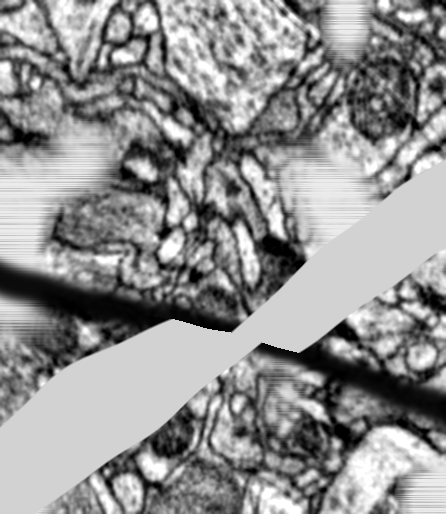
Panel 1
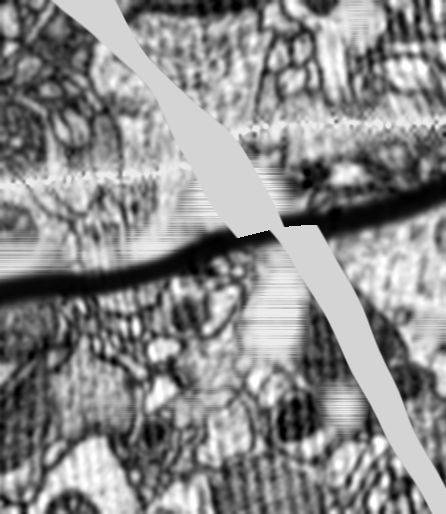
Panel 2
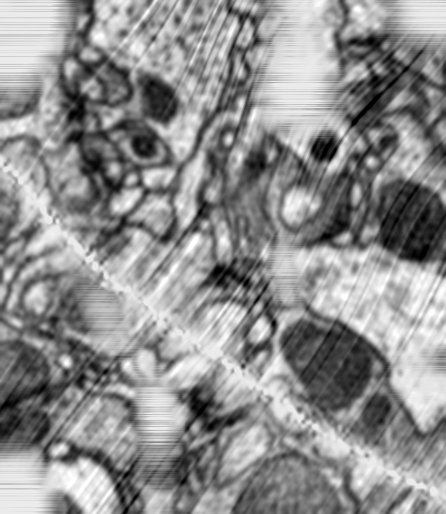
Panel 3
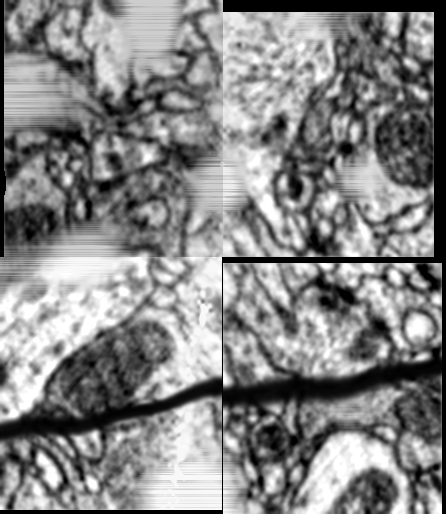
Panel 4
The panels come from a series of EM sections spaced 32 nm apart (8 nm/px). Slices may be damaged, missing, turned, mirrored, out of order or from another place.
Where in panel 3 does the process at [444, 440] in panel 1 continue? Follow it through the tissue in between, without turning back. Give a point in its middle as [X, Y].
[62, 449]

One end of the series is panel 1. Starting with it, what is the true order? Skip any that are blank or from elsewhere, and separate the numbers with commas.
1, 2, 4, 3

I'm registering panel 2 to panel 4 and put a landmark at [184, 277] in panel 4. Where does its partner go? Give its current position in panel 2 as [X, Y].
[261, 258]

